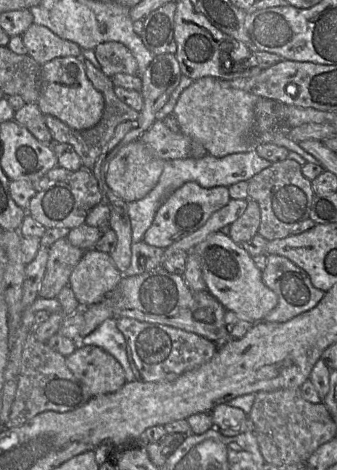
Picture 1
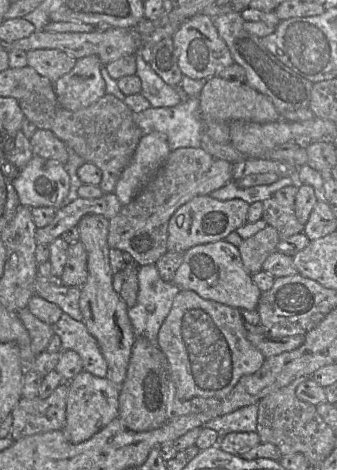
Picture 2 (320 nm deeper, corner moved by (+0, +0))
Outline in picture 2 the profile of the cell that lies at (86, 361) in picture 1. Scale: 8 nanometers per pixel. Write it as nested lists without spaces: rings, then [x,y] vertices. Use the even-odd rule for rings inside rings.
[[[83,370],[69,382],[66,405],[66,422],[62,429],[73,444],[90,439],[113,419],[119,417],[120,387],[107,377],[97,377]]]

